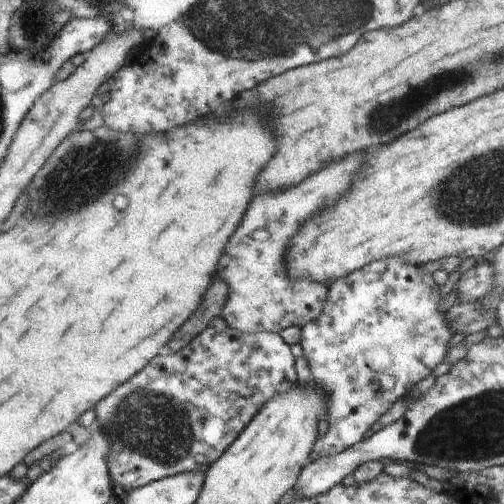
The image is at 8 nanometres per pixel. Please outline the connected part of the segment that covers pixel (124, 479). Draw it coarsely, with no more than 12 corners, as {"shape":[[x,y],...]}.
{"shape":[[211,325],[103,399],[117,494],[206,472],[296,384],[278,333]]}

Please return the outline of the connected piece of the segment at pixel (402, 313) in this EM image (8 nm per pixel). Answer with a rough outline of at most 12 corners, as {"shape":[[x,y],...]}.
{"shape":[[398,256],[329,287],[299,342],[328,402],[315,460],[445,362],[433,274]]}

